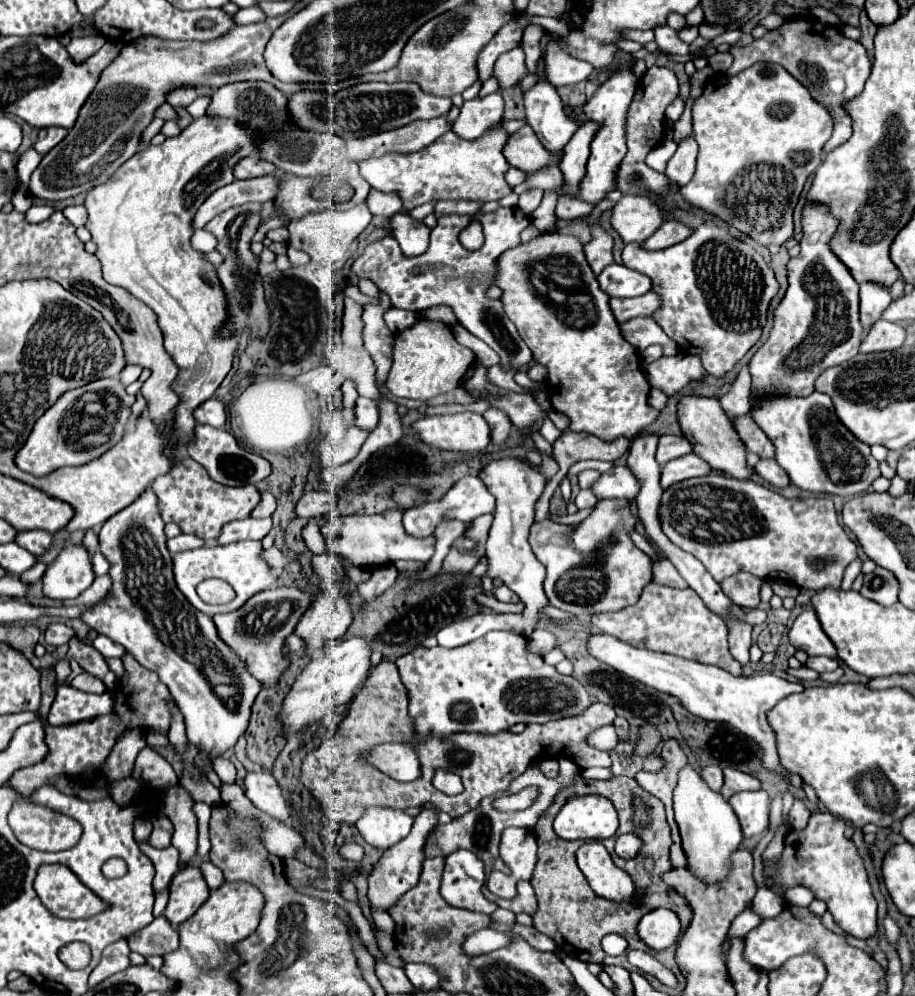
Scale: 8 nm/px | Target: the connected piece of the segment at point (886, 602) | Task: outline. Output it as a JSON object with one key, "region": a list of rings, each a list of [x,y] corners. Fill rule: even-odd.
{"region":[[[878,570],[878,576],[876,574],[864,576],[864,584],[868,578],[872,578],[872,582],[876,582],[876,584],[864,586],[864,594],[862,594],[864,598],[870,598],[882,606],[892,606],[898,602],[898,580],[894,580],[894,574],[886,572],[886,570]],[[872,592],[882,592],[882,594],[872,594]]]}

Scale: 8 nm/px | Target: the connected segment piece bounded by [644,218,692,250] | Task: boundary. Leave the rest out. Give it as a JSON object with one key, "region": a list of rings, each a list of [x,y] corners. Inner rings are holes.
{"region":[[[666,220],[646,242],[644,242],[644,248],[650,248],[650,250],[658,250],[658,248],[668,248],[668,246],[674,246],[678,242],[682,242],[684,238],[688,238],[692,234],[692,228],[680,220]]]}

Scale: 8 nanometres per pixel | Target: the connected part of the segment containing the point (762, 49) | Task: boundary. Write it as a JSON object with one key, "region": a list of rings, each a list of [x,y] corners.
{"region":[[[790,18],[786,24],[782,24],[776,30],[766,32],[760,40],[754,40],[748,46],[731,46],[730,54],[734,56],[732,66],[728,68],[726,76],[736,76],[744,68],[756,64],[756,62],[774,62],[784,66],[796,80],[800,80],[806,88],[810,88],[810,94],[826,104],[834,118],[834,134],[826,142],[824,152],[834,150],[836,146],[844,144],[852,136],[852,118],[844,110],[842,104],[856,98],[866,84],[866,78],[870,76],[870,60],[866,56],[866,50],[860,42],[846,38],[838,30],[824,26],[810,18]]]}

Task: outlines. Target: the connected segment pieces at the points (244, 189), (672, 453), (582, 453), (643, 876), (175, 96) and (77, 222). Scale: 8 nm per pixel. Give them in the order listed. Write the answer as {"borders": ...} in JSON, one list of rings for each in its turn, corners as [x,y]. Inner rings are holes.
{"borders":[[[[266,174],[258,178],[234,180],[222,188],[218,188],[196,212],[194,228],[204,228],[214,216],[220,212],[244,204],[244,202],[268,202],[278,194],[280,180],[276,174]]],[[[666,434],[666,436],[660,436],[660,442],[658,442],[658,450],[656,450],[656,460],[658,464],[666,464],[674,458],[680,458],[680,456],[686,456],[692,452],[692,444],[686,436],[672,436],[672,434]]],[[[566,430],[554,442],[554,458],[560,464],[558,480],[562,480],[568,472],[568,468],[578,460],[616,462],[620,456],[624,456],[628,452],[628,448],[630,448],[628,438],[616,438],[612,442],[604,442],[598,436],[592,436],[586,432]]],[[[618,776],[618,778],[610,778],[610,780],[578,780],[578,784],[574,784],[574,788],[566,788],[566,792],[560,792],[558,794],[558,800],[546,810],[546,814],[542,814],[542,820],[538,820],[536,828],[536,840],[538,840],[538,864],[536,864],[536,870],[534,870],[534,876],[530,880],[532,888],[536,890],[536,898],[538,898],[538,912],[534,914],[534,928],[546,936],[550,936],[556,946],[582,960],[582,962],[596,962],[596,964],[618,964],[618,966],[624,966],[626,970],[634,972],[636,968],[626,960],[626,954],[618,956],[618,958],[612,958],[612,956],[606,956],[602,946],[600,946],[600,940],[606,936],[606,934],[618,934],[622,938],[626,938],[628,942],[628,950],[644,950],[648,954],[652,954],[658,962],[662,962],[666,968],[670,968],[680,980],[680,970],[678,970],[678,964],[674,960],[674,948],[668,948],[664,952],[654,952],[650,950],[636,934],[636,924],[638,920],[651,910],[657,908],[670,908],[672,912],[678,914],[680,922],[682,922],[682,928],[686,928],[692,920],[692,908],[688,904],[688,900],[684,896],[680,896],[674,888],[670,888],[668,884],[664,884],[662,880],[662,874],[670,872],[672,870],[672,864],[670,864],[670,826],[666,822],[666,816],[664,816],[664,804],[658,800],[658,798],[652,798],[648,792],[644,792],[634,778],[626,778],[626,776]],[[576,790],[590,790],[590,792],[576,792]],[[588,794],[596,794],[596,796],[604,796],[608,798],[619,817],[619,827],[616,834],[612,838],[603,840],[607,851],[610,853],[612,859],[620,868],[624,868],[626,872],[630,872],[632,880],[638,884],[638,888],[644,892],[644,898],[636,900],[636,906],[634,902],[632,904],[610,904],[608,900],[602,900],[600,896],[594,896],[592,888],[588,886],[584,874],[580,872],[580,868],[576,866],[576,850],[580,848],[580,842],[568,842],[568,840],[562,840],[554,834],[552,830],[552,822],[554,822],[554,816],[560,812],[560,808],[574,796],[588,796]],[[634,800],[642,800],[648,808],[650,808],[650,816],[648,816],[648,824],[644,826],[636,826],[634,820],[632,820],[632,814],[634,814]],[[626,832],[636,832],[642,840],[646,840],[644,844],[644,850],[631,860],[622,860],[615,850],[615,842],[618,836],[626,834]],[[646,858],[652,858],[654,860],[654,868],[652,872],[648,872],[644,868],[644,860]]],[[[178,88],[178,90],[174,90],[172,94],[170,94],[170,106],[172,108],[186,108],[196,96],[200,96],[200,94],[212,94],[212,90],[210,88]]],[[[76,204],[76,206],[66,206],[62,210],[62,214],[74,224],[74,226],[84,226],[86,224],[86,218],[88,218],[88,212],[82,204]]]]}

